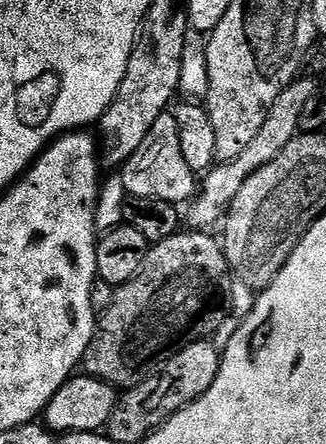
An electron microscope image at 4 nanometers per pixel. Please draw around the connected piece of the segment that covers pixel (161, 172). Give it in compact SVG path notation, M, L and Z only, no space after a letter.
M175 112L163 113L150 127L150 135L142 142L142 147L122 166L124 173L124 193L138 199L162 199L177 207L191 202L198 192L198 174L192 170L182 156L182 146L178 143L178 123Z

